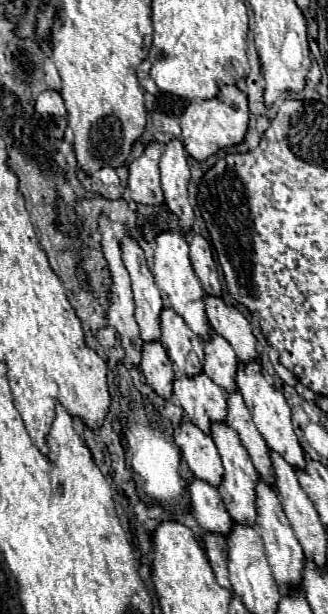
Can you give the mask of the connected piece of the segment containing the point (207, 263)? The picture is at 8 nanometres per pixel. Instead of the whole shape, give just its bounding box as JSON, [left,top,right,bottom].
[190,235,220,297]

